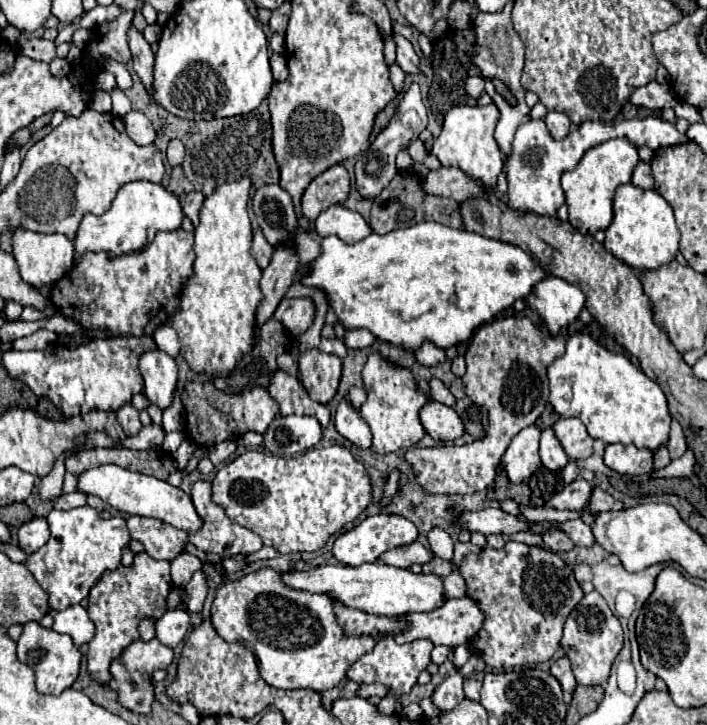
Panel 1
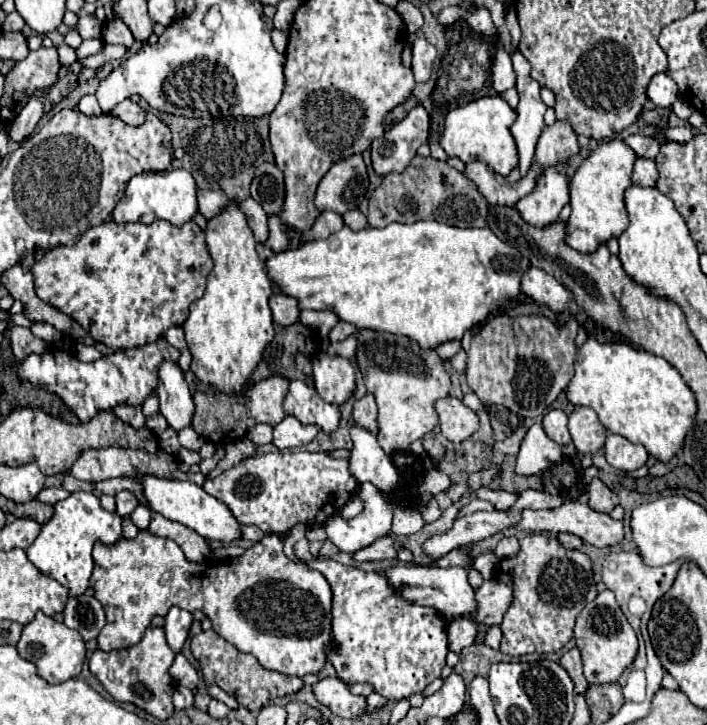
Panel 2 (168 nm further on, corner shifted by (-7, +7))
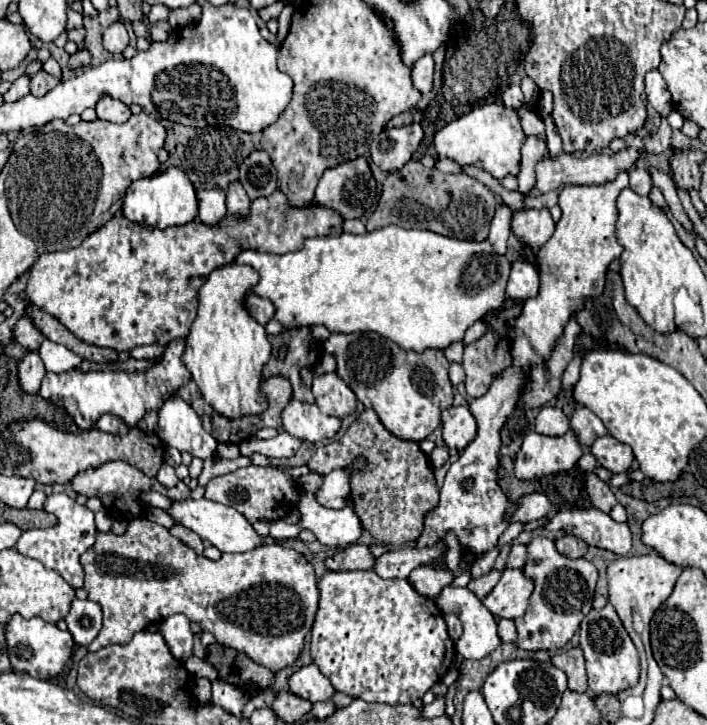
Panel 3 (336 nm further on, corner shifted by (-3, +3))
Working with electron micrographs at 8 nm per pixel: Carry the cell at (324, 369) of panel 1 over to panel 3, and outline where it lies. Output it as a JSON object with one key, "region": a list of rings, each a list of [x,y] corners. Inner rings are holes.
{"region":[[[335,372],[317,376],[313,380],[313,396],[319,410],[327,416],[345,418],[355,412],[357,406],[355,394],[351,392],[351,388],[347,388],[347,384],[343,384],[343,380],[339,380]]]}

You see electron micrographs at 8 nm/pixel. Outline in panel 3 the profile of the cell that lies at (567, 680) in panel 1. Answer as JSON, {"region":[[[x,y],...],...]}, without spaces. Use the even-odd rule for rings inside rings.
{"region":[[[569,648],[551,658],[551,664],[567,674],[569,688],[575,692],[587,692],[587,672],[581,648]]]}

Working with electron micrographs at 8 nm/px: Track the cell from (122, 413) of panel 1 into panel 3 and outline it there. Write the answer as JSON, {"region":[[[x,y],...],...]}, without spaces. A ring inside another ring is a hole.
{"region":[[[105,414],[105,416],[101,416],[101,418],[97,420],[95,428],[103,430],[103,432],[113,432],[113,434],[115,434],[115,432],[127,432],[127,430],[129,430],[121,418],[117,418],[117,416],[111,416],[111,414]]]}

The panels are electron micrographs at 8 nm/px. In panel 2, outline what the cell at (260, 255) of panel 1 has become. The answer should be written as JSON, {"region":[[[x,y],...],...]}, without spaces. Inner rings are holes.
{"region":[[[247,198],[239,206],[241,206],[241,210],[247,216],[247,222],[249,222],[249,228],[255,234],[255,240],[261,242],[261,244],[265,244],[267,238],[269,238],[269,226],[267,226],[267,214],[263,212],[261,204],[255,204],[255,200]]]}

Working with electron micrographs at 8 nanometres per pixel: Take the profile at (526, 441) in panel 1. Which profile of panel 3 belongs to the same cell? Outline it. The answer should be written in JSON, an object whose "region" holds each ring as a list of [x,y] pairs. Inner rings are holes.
{"region":[[[573,430],[563,436],[543,436],[529,432],[515,458],[515,476],[519,480],[531,480],[571,470],[581,456],[583,448]]]}

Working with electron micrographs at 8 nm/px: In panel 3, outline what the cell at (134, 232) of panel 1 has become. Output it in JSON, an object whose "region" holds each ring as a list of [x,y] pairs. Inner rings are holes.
{"region":[[[171,166],[165,172],[157,172],[149,178],[135,180],[135,184],[131,184],[131,188],[127,190],[127,196],[123,200],[123,214],[125,214],[125,218],[129,218],[133,222],[149,224],[155,228],[187,224],[197,216],[195,188],[183,170]]]}

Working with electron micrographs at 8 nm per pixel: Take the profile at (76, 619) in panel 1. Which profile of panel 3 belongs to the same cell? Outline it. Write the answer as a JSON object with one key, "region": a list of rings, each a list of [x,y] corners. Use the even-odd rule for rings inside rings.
{"region":[[[73,600],[71,612],[67,614],[65,622],[69,626],[69,632],[71,632],[73,640],[77,644],[81,644],[81,646],[87,646],[87,644],[91,644],[97,638],[97,634],[101,630],[101,608],[99,608],[99,604],[91,602],[91,600]]]}

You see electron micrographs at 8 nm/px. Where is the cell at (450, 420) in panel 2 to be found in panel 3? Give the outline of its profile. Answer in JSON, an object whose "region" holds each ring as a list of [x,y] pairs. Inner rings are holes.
{"region":[[[451,406],[443,412],[443,440],[449,448],[463,450],[477,434],[477,424],[467,406]]]}

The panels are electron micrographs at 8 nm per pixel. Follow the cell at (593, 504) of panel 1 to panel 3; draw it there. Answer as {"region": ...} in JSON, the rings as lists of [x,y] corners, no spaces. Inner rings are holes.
{"region":[[[589,474],[585,480],[585,488],[591,504],[603,512],[611,512],[611,508],[617,504],[611,488],[607,482],[603,482],[597,474]]]}

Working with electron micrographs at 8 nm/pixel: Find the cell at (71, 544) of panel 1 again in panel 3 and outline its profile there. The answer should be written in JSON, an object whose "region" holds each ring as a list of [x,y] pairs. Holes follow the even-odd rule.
{"region":[[[51,494],[45,500],[43,506],[45,512],[51,512],[57,516],[59,524],[47,530],[27,530],[21,534],[21,538],[17,540],[17,550],[29,558],[39,560],[45,568],[59,572],[73,588],[83,586],[83,568],[79,564],[79,556],[95,542],[95,520],[93,520],[93,512],[87,510],[85,506],[79,506],[73,498],[69,498],[67,494]]]}

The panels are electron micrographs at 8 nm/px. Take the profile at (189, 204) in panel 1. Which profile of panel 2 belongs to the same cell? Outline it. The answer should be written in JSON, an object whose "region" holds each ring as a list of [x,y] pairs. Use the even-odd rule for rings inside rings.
{"region":[[[197,190],[197,200],[199,200],[199,212],[205,218],[213,218],[227,206],[227,196],[219,190]]]}

